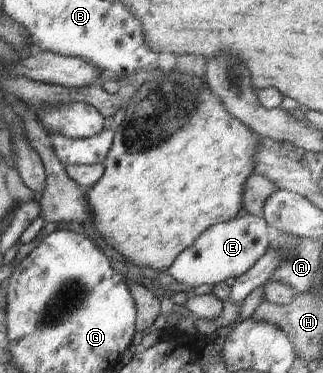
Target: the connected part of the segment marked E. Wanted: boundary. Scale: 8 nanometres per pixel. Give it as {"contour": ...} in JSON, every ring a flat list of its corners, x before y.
{"contour":[[250,214,243,218,233,218,225,223,211,226,201,237,193,244,191,249,187,248,182,254,179,254,167,273,178,283,194,288,196,286,217,285,226,281,228,278,237,279,246,274,261,256,264,256,270,244,271,231,262,217,255,217]]}

